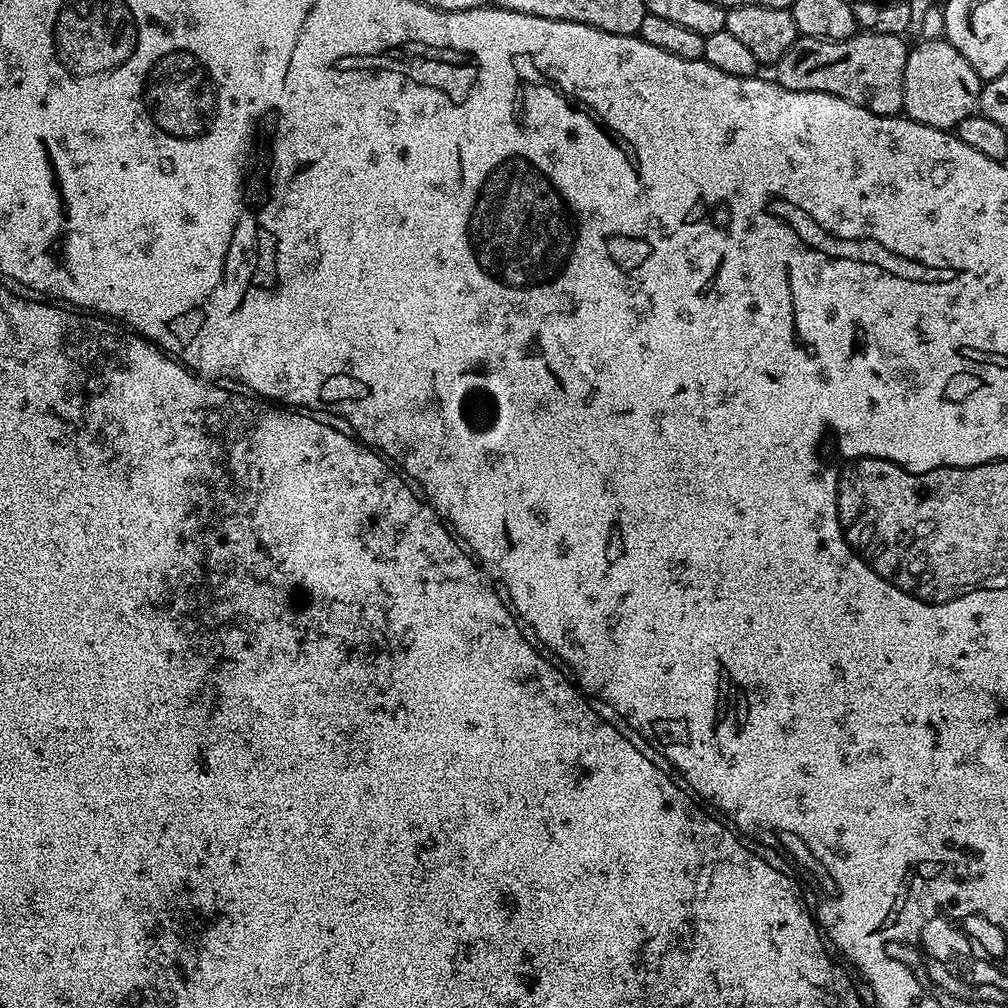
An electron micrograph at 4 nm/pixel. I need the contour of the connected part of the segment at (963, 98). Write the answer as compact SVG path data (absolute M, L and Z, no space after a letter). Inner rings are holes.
M947 38L939 39L924 40L917 48L913 47L909 51L904 71L904 107L902 112L907 119L919 124L925 124L931 128L952 130L979 109L982 81L979 74L970 66L970 62L966 62L966 58L962 58L962 54L958 54L958 50L954 50L954 46Z

